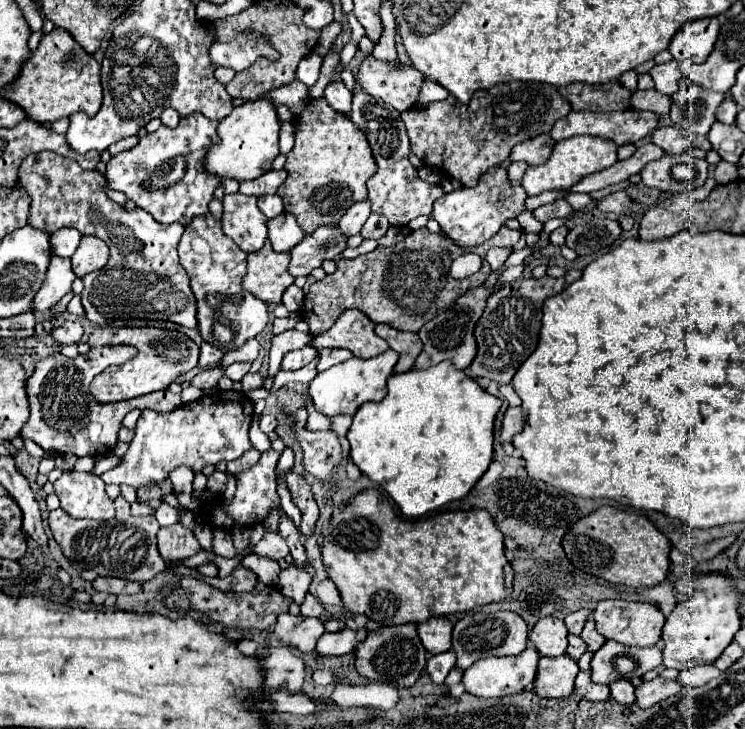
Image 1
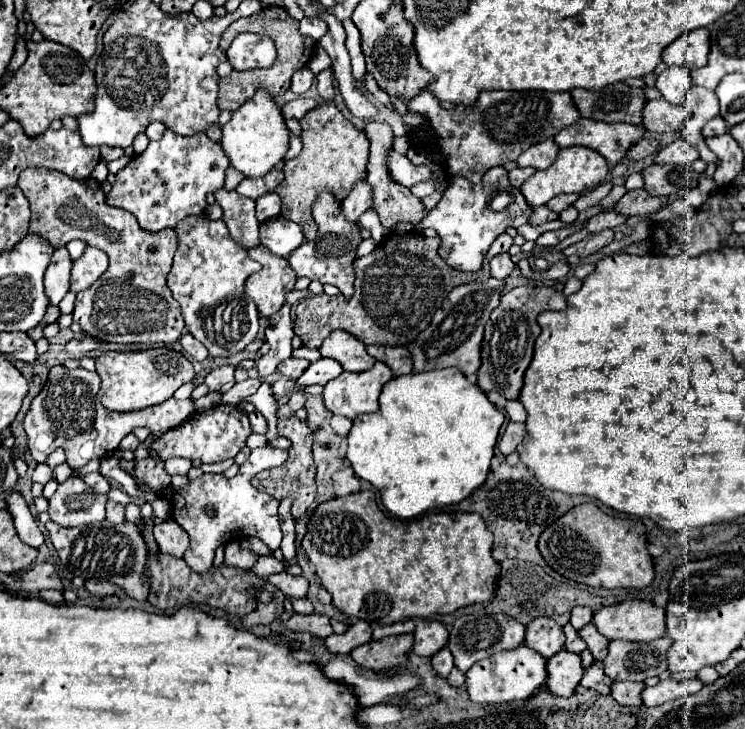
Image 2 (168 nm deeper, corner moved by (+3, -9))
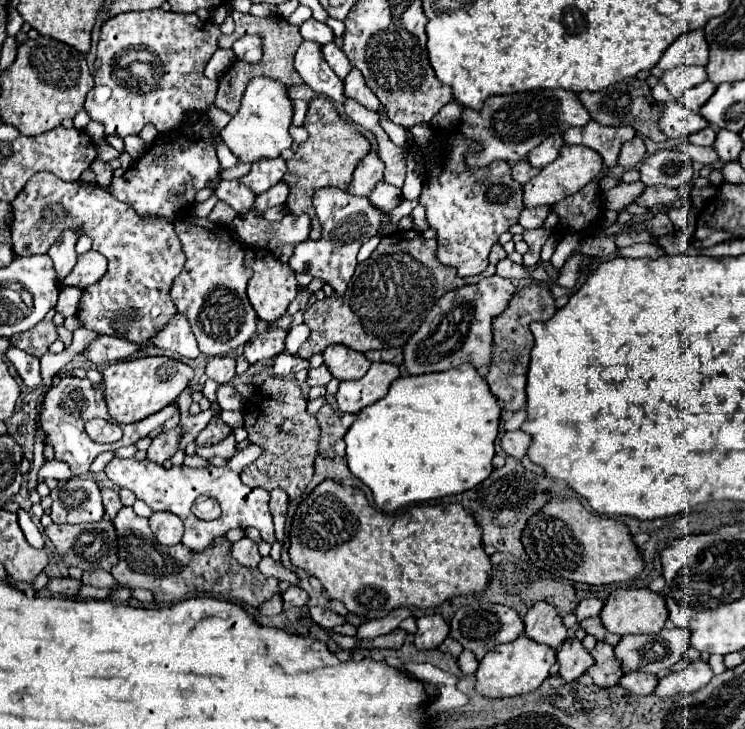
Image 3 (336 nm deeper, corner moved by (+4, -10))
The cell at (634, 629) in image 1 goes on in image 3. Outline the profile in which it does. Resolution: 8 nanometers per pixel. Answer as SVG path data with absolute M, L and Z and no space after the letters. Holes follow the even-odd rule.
M618 588L604 602L600 618L602 618L602 624L610 632L616 632L620 636L624 636L624 634L658 634L668 620L668 610L664 604L664 596L652 592L650 588Z

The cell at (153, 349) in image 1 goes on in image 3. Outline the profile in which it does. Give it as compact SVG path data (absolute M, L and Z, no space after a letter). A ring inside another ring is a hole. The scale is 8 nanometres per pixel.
M162 356L116 362L110 364L102 374L104 374L102 384L104 384L106 404L110 416L118 424L134 424L150 414L156 414L164 406L172 404L190 386L190 380L194 378L194 370L190 366L182 364L180 360L162 358Z

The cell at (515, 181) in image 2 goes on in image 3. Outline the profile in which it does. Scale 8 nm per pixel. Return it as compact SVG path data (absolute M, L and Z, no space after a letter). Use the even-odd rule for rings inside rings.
M522 160L522 162L516 162L512 166L512 176L514 180L518 180L520 184L526 184L530 178L534 178L536 174L540 172L540 168L534 168L528 160Z

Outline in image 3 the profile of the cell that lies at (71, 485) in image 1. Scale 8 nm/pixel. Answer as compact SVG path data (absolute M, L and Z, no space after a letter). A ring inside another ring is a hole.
M70 478L68 482L60 484L50 492L54 504L52 504L52 520L58 524L82 524L82 522L98 522L104 516L104 506L100 498L100 488L94 480L88 478Z

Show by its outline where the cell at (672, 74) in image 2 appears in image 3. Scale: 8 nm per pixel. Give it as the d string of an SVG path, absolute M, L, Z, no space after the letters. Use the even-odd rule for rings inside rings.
M678 66L678 68L666 70L662 76L662 82L666 84L666 88L672 92L676 100L682 98L682 92L686 92L688 88L704 80L708 80L704 66Z

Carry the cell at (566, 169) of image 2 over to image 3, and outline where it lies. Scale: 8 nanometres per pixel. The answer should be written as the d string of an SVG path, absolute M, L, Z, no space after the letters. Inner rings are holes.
M564 146L560 150L560 156L550 162L546 168L540 170L538 176L534 176L530 182L524 184L524 206L526 208L536 208L536 206L554 206L556 202L564 200L566 196L576 194L582 190L592 178L596 178L602 170L602 158L586 148L586 146Z

